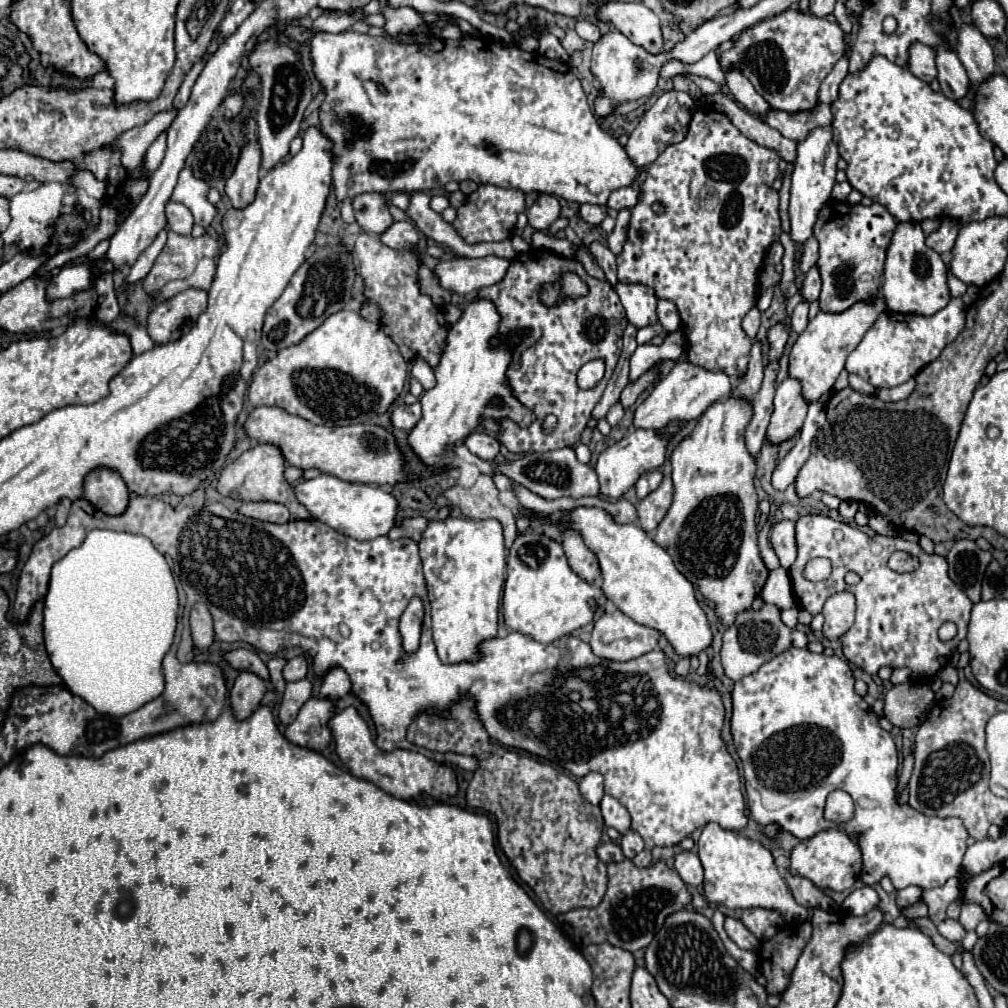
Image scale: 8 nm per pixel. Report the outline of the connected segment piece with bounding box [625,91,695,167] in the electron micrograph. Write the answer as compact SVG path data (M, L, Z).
M681 91L663 93L657 99L657 103L641 117L639 125L629 135L629 141L625 145L625 151L627 151L629 159L639 167L647 167L647 165L651 165L651 161L655 161L655 157L667 145L673 145L675 141L683 141L683 137L687 135L687 125L691 121L693 109L695 109L695 101L687 93L681 93Z

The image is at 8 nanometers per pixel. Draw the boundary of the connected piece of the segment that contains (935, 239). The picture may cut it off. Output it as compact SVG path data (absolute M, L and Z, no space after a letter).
M943 217L941 219L941 227L927 237L927 245L933 251L937 251L937 253L951 251L953 245L955 245L955 239L957 239L959 229L961 229L961 223L959 221L951 219L951 217Z

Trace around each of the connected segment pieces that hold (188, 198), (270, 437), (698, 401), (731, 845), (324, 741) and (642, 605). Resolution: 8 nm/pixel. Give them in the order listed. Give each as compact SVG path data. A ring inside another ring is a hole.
M187 165L179 173L177 187L171 195L171 201L183 203L195 217L195 223L201 227L209 227L209 223L215 217L215 207L207 201L209 185L193 175L193 169Z
M255 407L247 415L243 429L251 439L279 447L287 465L293 467L315 467L337 479L369 485L395 485L403 479L411 479L411 475L403 471L403 457L395 445L395 437L379 425L325 427L291 415L281 407Z
M677 361L673 371L663 377L651 395L635 409L633 427L637 429L651 429L651 431L663 431L669 423L681 421L689 423L703 415L703 411L719 401L725 399L731 393L731 379L725 373L707 373L705 369L699 369L697 365L691 365L689 361Z
M707 823L697 839L697 855L705 869L703 895L707 901L725 905L727 909L777 909L789 923L807 921L807 909L795 903L791 891L777 873L773 855L759 841L747 839L739 831L721 829L717 823Z
M309 699L297 719L285 729L285 737L299 747L323 751L331 741L329 719L333 717L333 703L327 699Z
M575 507L571 511L561 511L569 515L569 527L577 531L585 545L597 555L603 593L613 601L619 611L641 625L651 625L659 629L679 655L691 657L703 651L713 641L707 617L695 599L693 585L677 571L671 557L663 547L659 547L639 525L621 525L611 517L601 521L595 517L595 507Z

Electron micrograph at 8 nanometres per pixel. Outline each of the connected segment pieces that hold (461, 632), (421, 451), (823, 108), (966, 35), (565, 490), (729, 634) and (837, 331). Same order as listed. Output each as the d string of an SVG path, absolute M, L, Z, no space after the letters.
M465 517L431 521L421 537L419 555L427 577L433 617L431 629L439 659L443 663L475 661L475 657L479 657L479 641L497 635L499 599L507 569L503 529L499 521L473 521Z
M483 299L469 303L463 311L463 317L449 327L441 359L435 367L437 385L421 395L421 419L407 435L407 443L421 463L435 465L445 455L449 445L463 441L475 427L479 427L481 415L495 421L509 417L523 427L535 421L535 413L531 413L525 405L519 405L519 401L511 397L511 389L507 389L505 371L511 361L511 347L507 343L489 347L491 337L497 333L499 313L491 301Z
M819 103L813 111L801 111L801 113L771 109L767 115L763 115L763 121L769 123L779 133L783 133L783 137L799 141L799 137L805 137L811 129L815 129L815 125L823 125L823 127L831 125L831 113L829 113L829 105Z
M963 23L957 29L957 55L967 69L969 81L977 85L995 73L995 55L987 37L975 27Z
M457 445L455 453L459 459L463 459L467 463L475 463L481 469L481 473L487 473L487 475L493 475L495 471L505 473L509 479L527 487L529 491L537 493L543 499L559 499L559 497L579 499L579 497L587 497L587 495L599 495L597 473L589 465L583 465L577 459L569 459L563 463L563 455L575 455L573 447L563 447L563 449L555 449L555 451L547 451L547 453L527 453L525 457L521 457L513 463L501 463L501 465L497 465L495 461L479 461L479 457L471 455L465 445Z
M763 605L759 611L743 611L739 613L737 621L727 627L723 633L723 647L721 647L721 663L725 675L733 681L743 679L747 673L759 669L759 665L767 663L771 657L783 653L789 647L807 647L807 635L799 629L789 629L783 625L779 617L779 609L775 605Z
M877 297L871 303L865 301L855 303L851 309L847 309L847 313L821 311L813 321L809 321L807 329L799 335L789 355L789 377L801 383L801 397L807 403L819 401L819 397L835 385L839 373L845 369L847 355L859 345L859 341L863 339L863 335L867 333L867 329L873 325L873 321L879 317L881 311L885 311L885 305L883 299Z

